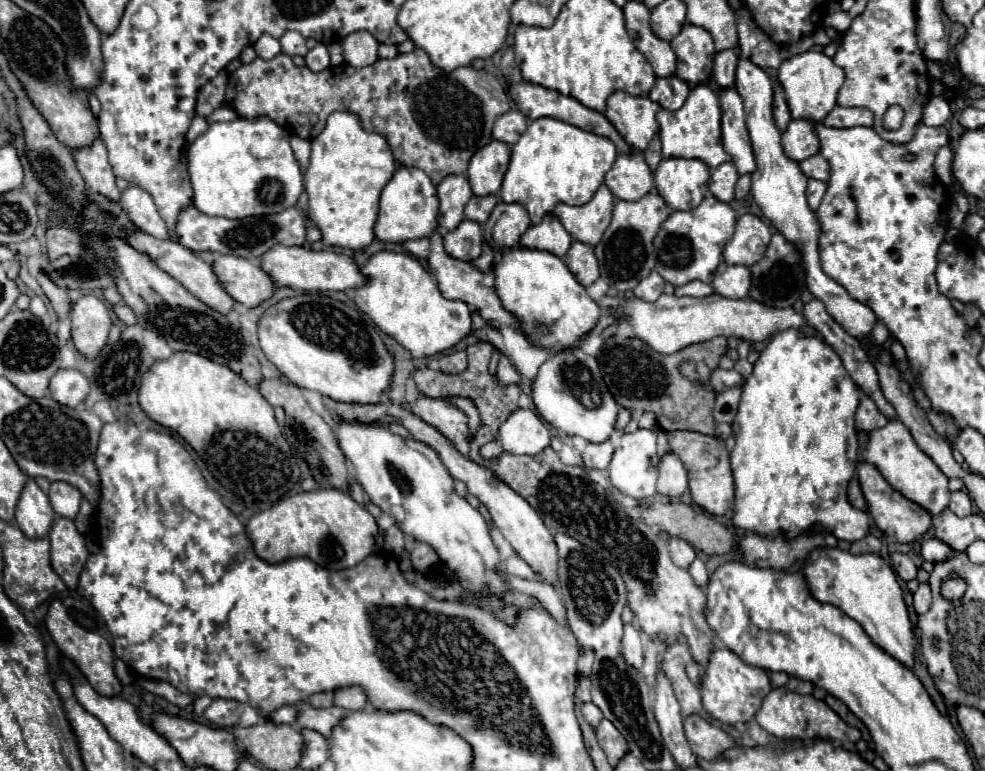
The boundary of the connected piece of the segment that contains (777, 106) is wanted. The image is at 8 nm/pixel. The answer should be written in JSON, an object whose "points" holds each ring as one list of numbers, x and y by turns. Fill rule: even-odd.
{"points":[[778,80,774,82,774,120,776,120,776,126,780,128,780,132,784,132,788,122,792,120,786,98,784,98,784,90,780,88]]}

